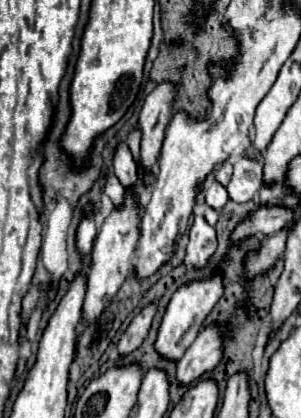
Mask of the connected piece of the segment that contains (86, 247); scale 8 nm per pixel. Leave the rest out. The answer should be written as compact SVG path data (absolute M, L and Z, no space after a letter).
M89 210L87 218L83 218L81 224L79 224L79 228L77 228L77 248L83 254L91 254L95 232L97 232L97 228L95 228L95 220L93 220L93 212Z

